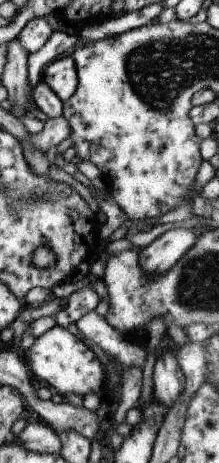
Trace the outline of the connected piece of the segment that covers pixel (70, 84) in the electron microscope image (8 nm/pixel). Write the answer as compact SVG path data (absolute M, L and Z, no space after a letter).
M69 55L50 62L47 68L44 68L42 82L48 84L52 92L55 92L61 101L70 100L78 86L78 75L74 59Z

